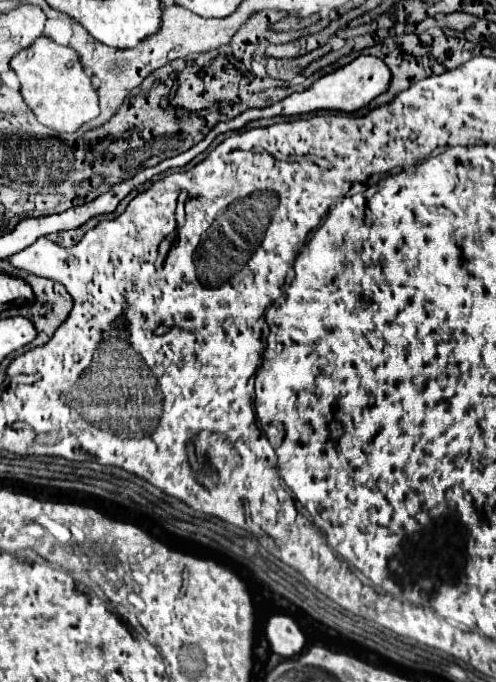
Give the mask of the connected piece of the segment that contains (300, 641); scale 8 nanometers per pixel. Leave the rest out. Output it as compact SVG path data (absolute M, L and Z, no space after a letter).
M273 616L267 622L267 640L275 654L283 658L297 656L305 646L305 636L289 616Z

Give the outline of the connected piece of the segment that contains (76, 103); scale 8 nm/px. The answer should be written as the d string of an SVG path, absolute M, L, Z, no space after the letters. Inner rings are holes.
M47 36L37 38L27 50L11 60L11 68L21 80L21 94L37 120L57 132L75 132L85 122L99 116L97 92L91 86L91 78L79 64L79 54L69 46L59 46Z

